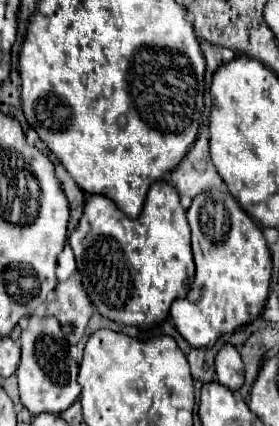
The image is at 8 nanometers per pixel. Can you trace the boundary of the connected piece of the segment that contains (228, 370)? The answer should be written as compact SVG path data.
M226 344L216 356L216 380L228 390L240 390L244 384L244 364L234 346Z

